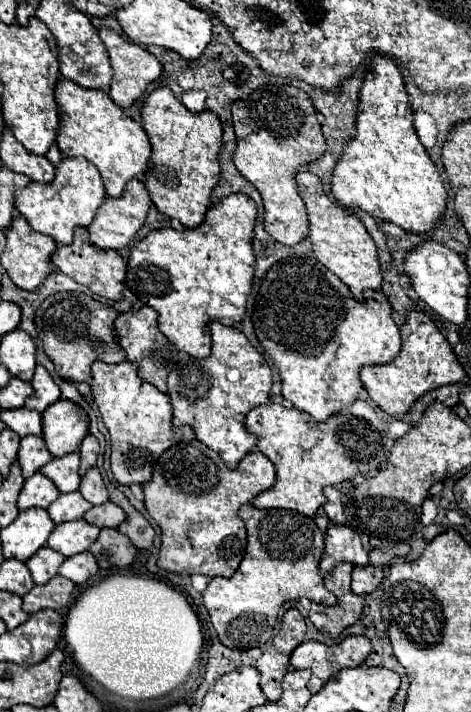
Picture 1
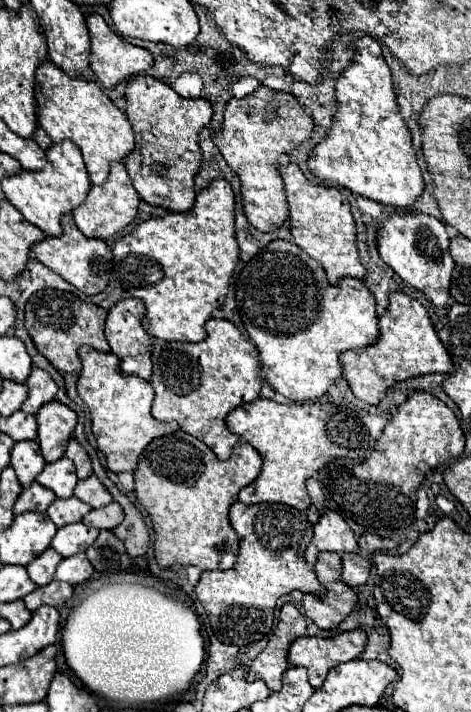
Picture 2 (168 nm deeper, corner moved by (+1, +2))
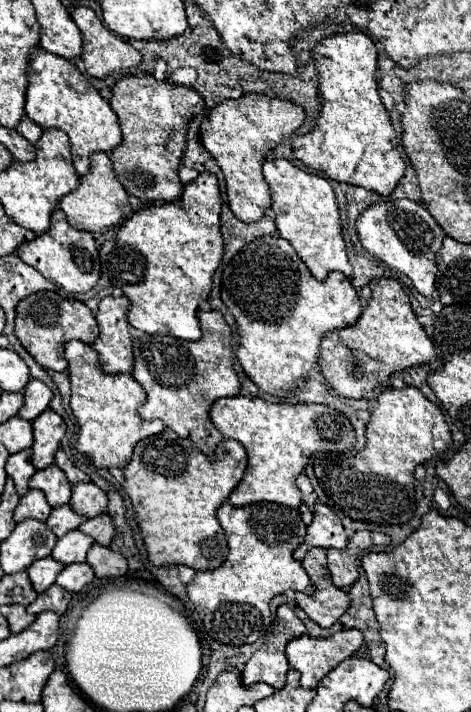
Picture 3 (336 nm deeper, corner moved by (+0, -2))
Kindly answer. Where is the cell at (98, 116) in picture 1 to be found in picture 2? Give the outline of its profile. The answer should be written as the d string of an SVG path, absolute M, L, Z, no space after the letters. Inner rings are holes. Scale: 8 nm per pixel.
M45 60L37 70L37 104L39 126L51 136L53 142L71 140L79 146L93 184L103 184L109 178L111 164L123 162L135 150L135 132L131 122L97 86L97 82L69 78L51 60Z

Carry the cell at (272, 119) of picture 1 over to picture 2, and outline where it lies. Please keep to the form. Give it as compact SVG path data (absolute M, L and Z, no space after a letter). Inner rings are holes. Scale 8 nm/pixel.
M259 86L245 98L231 98L225 108L225 120L215 134L215 146L225 162L241 180L243 208L247 220L261 232L277 232L289 220L285 184L279 174L279 156L289 154L307 142L313 134L313 120L299 100L289 92Z

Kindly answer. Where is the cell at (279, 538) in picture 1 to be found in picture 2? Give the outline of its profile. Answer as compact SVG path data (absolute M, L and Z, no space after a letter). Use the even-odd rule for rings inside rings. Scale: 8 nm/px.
M235 502L229 520L241 538L237 562L225 572L203 572L195 594L209 616L213 634L223 644L247 646L271 632L277 598L293 590L323 596L325 588L305 562L305 550L313 540L313 524L307 520L307 512L283 504L247 506Z

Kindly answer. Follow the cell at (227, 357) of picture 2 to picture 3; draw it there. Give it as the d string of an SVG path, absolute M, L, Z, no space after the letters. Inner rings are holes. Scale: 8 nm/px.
M198 310L202 338L196 342L178 340L164 334L142 334L132 340L132 378L146 390L146 402L138 408L144 420L162 420L182 438L190 438L200 452L212 456L222 434L210 420L210 406L218 398L238 396L240 380L232 368L230 328L218 310Z

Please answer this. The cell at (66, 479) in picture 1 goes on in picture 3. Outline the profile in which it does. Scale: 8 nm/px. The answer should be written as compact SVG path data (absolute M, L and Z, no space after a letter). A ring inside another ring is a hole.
M48 466L46 470L38 470L30 478L28 486L42 490L52 508L58 508L58 506L64 506L70 502L70 488L72 486L68 484L68 480L64 480L64 474L56 466Z

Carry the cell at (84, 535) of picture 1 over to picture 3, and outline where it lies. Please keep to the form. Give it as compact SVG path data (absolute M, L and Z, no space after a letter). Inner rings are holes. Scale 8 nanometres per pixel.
M72 530L66 536L62 536L56 544L56 548L52 550L52 558L62 562L64 566L74 564L74 562L84 562L86 560L86 552L92 546L92 538L80 530Z

